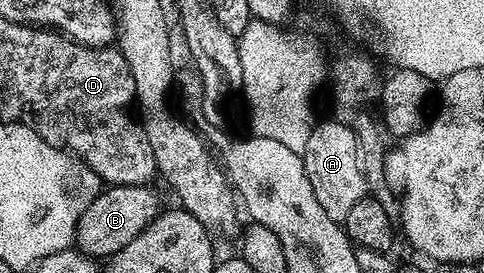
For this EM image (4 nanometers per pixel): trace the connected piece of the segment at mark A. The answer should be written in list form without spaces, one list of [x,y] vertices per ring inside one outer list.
[[[333,118],[326,119],[308,131],[301,155],[309,186],[313,186],[317,202],[321,202],[321,210],[325,210],[331,220],[343,222],[351,207],[368,191],[367,180],[363,177],[363,164],[359,161],[361,142],[356,138],[355,132],[349,130],[349,126]]]

